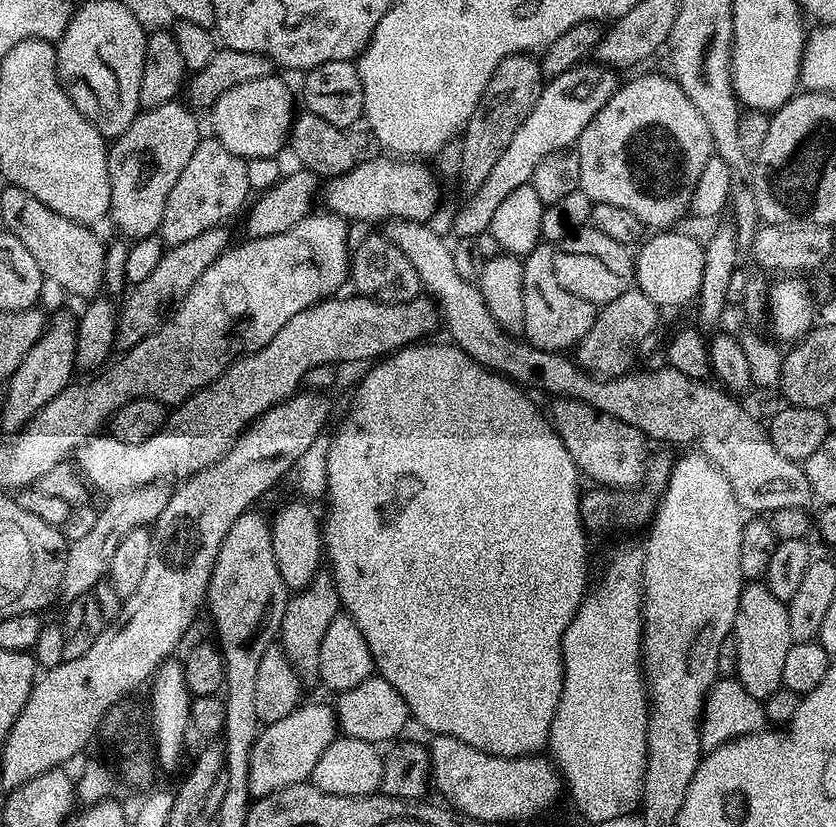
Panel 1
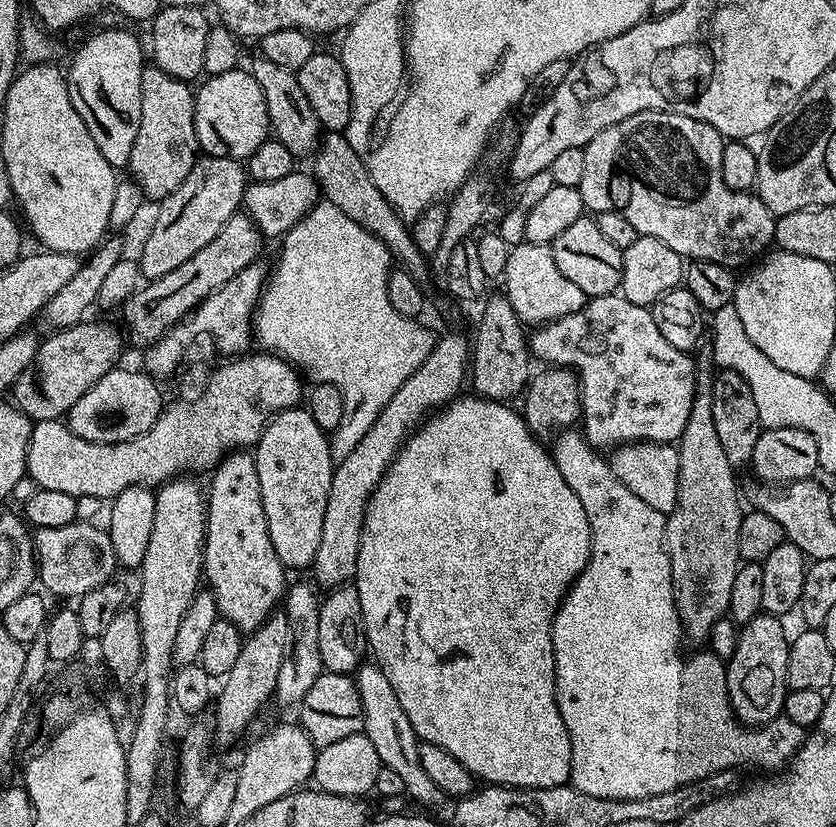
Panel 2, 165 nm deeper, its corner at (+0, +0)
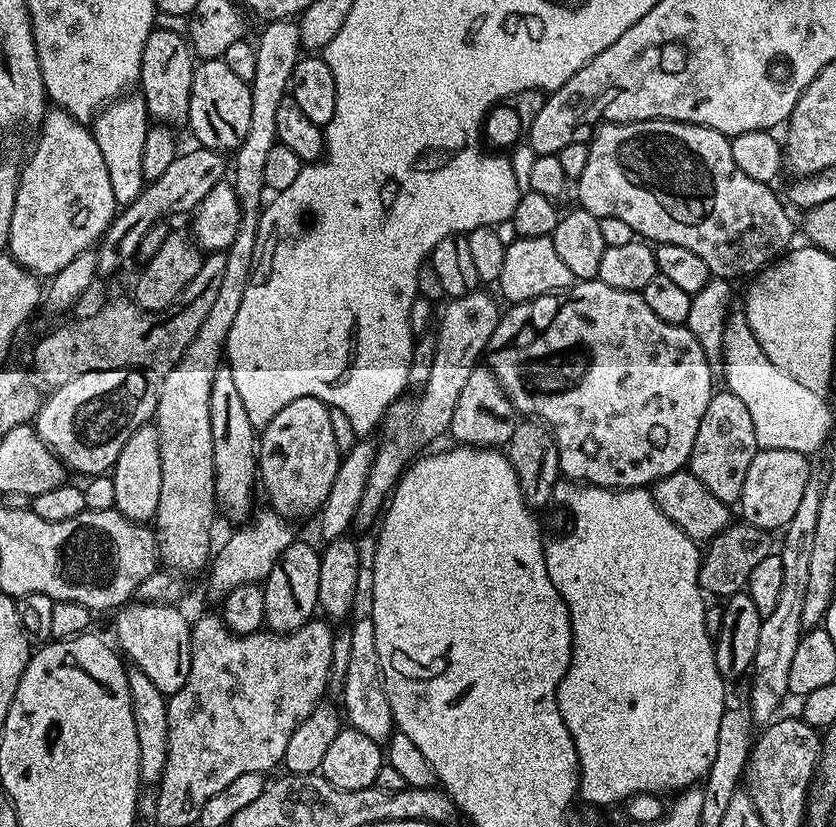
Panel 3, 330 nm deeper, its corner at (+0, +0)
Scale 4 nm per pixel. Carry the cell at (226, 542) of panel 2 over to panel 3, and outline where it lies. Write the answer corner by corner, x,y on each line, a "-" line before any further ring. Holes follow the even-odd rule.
221,366
214,374
214,386
210,390
210,435
214,438
214,478
216,479
216,506
221,517
244,522
253,515
252,487
258,484
258,430
246,415
246,406
238,395
234,374
227,366

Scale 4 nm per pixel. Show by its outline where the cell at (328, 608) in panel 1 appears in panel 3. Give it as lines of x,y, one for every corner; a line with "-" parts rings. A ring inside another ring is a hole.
475,290
465,296
451,298
443,305
445,308
440,316
440,329
436,328
434,332
434,366
431,367
426,386
419,389
413,400
395,400
385,412
378,432
380,440
376,444
376,457
366,478
366,490
362,490
362,502
358,502
354,521
357,529
368,528
372,523
373,527
377,523
397,480
404,475
404,469
411,465
417,453
424,450
419,448
426,447
431,440
438,439
443,432
445,435
451,429
454,406
458,406
462,386
466,386
466,378
470,378
487,353
488,343
502,315
502,308
496,305
497,297
487,296
482,291

